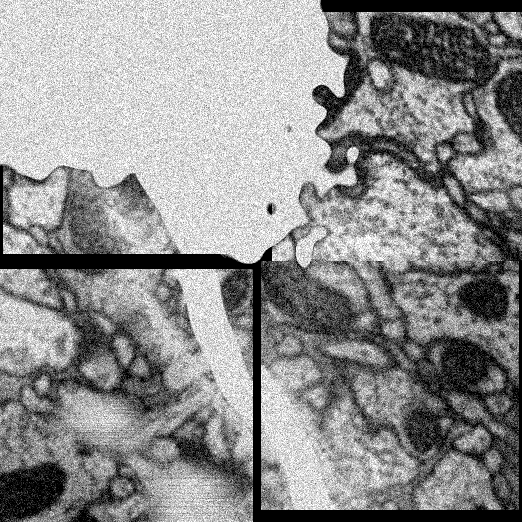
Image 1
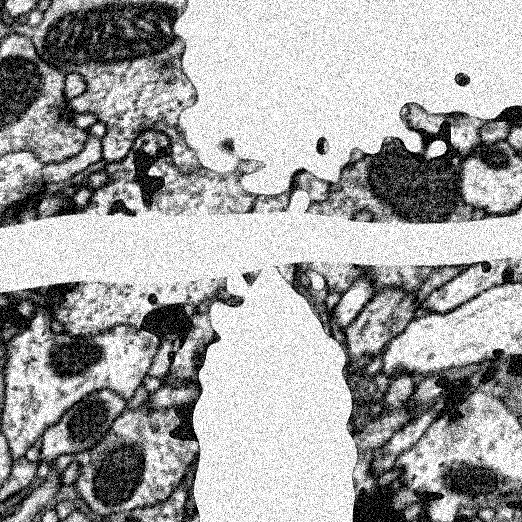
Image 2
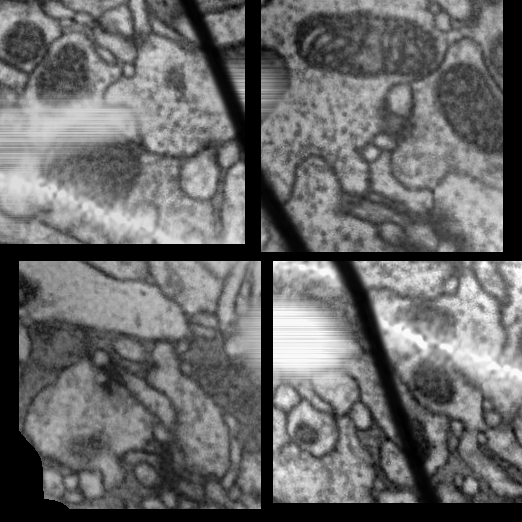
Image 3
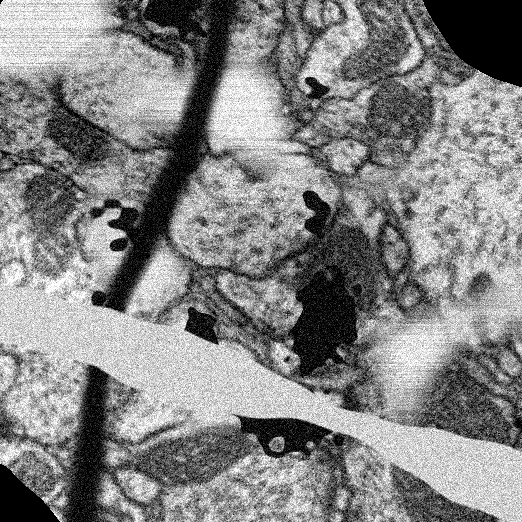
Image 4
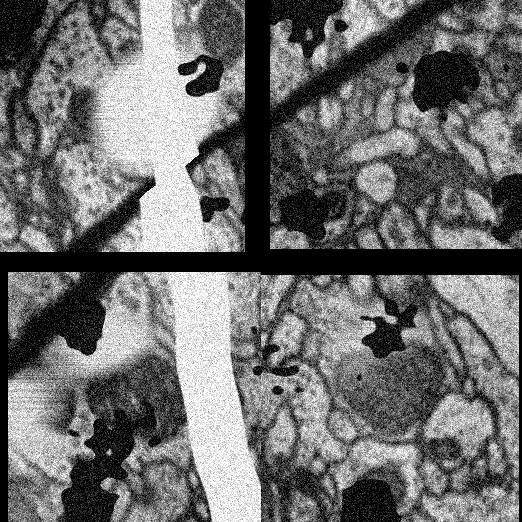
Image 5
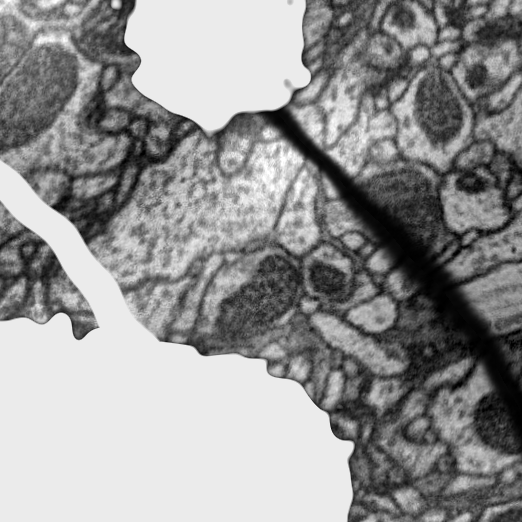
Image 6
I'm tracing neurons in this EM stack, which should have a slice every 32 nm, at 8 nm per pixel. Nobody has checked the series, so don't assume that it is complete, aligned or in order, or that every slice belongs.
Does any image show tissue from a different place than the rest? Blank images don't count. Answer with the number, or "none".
4

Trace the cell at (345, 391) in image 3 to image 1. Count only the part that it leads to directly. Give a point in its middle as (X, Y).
(297, 373)

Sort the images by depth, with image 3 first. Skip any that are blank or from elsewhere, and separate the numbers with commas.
3, 2, 5, 6, 1

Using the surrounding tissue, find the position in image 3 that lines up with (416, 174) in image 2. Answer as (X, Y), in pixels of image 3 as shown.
(90, 168)

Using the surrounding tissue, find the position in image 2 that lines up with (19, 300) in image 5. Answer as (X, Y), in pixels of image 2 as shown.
(37, 126)

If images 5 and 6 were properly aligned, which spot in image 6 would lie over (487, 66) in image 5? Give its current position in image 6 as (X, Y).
(423, 479)

